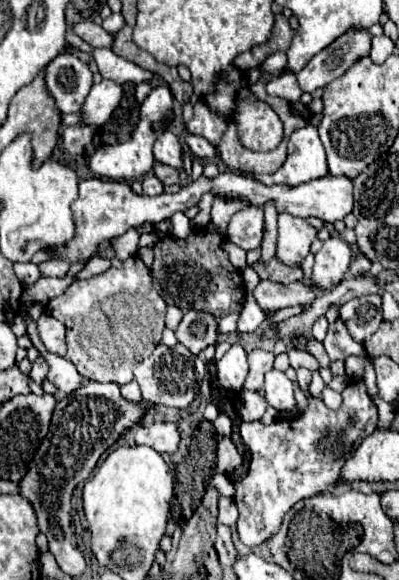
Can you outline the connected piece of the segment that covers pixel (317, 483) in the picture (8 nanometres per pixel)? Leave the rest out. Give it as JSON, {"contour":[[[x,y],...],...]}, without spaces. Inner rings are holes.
{"contour":[[[351,381],[345,391],[343,391],[343,403],[339,409],[329,409],[325,407],[323,401],[319,399],[309,399],[309,405],[305,413],[299,419],[281,419],[271,425],[263,425],[259,421],[253,423],[243,423],[241,425],[241,437],[243,443],[251,451],[251,465],[249,473],[243,481],[235,483],[235,505],[239,509],[239,537],[247,547],[261,545],[269,537],[273,537],[279,531],[279,525],[297,501],[311,497],[315,493],[333,489],[339,479],[339,469],[345,461],[345,445],[355,445],[363,437],[369,437],[377,429],[377,407],[371,401],[363,381]]]}

